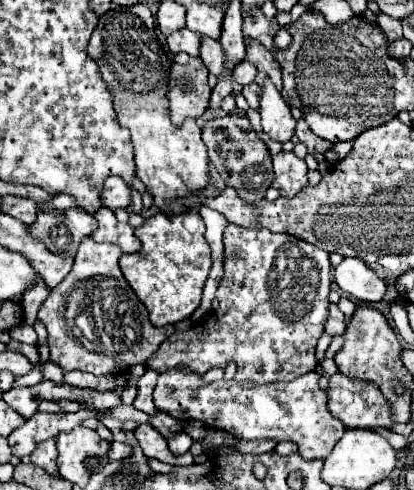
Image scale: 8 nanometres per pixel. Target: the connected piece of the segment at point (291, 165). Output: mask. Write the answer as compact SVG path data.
M278 153L272 157L274 161L274 181L272 187L278 185L282 197L294 197L308 183L308 169L304 159L298 159L294 153Z

